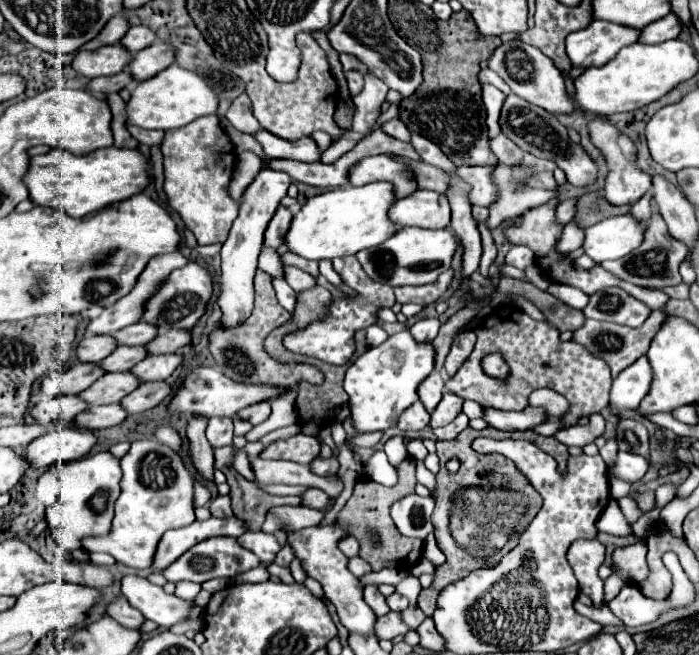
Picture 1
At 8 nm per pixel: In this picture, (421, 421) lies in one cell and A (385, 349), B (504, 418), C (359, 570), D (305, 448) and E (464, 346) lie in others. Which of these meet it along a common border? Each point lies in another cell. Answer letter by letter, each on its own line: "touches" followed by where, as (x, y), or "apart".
A: touches (404, 412)
B: apart
C: apart
D: apart
E: apart

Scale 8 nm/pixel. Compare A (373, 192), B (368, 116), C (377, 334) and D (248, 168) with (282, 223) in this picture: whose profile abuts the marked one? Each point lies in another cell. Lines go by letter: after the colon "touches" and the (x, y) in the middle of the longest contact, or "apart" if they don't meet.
A: touches (288, 228)
B: apart
C: apart
D: apart

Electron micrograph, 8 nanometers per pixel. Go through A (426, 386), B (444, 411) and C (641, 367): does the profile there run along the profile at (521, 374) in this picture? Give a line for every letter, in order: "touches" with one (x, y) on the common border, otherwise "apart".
A: touches (444, 383)
B: touches (455, 394)
C: touches (609, 393)

